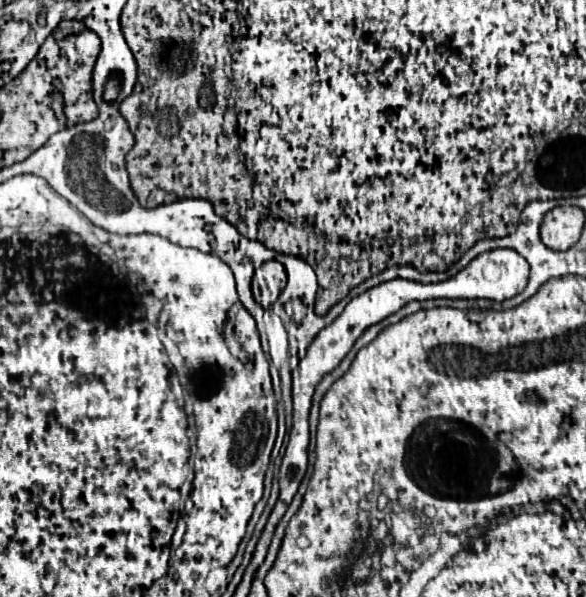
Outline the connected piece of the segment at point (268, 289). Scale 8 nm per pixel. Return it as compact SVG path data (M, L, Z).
M272 259L265 262L255 270L252 280L251 288L255 301L266 311L270 311L270 306L285 288L285 281L287 273L279 261Z

